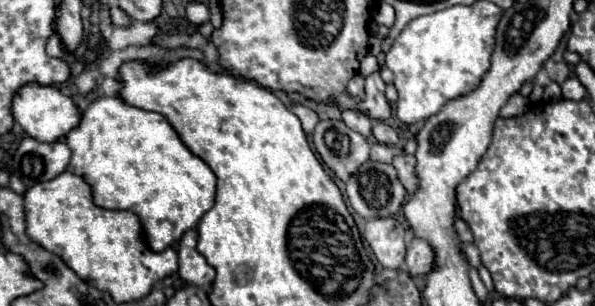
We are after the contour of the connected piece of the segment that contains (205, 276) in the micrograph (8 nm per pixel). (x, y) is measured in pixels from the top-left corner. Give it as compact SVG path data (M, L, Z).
M190 230L182 236L180 246L178 246L178 274L182 280L186 280L188 284L194 286L204 286L208 288L214 282L216 270L206 262L206 258L196 250L196 242L198 242L198 234L196 230Z

